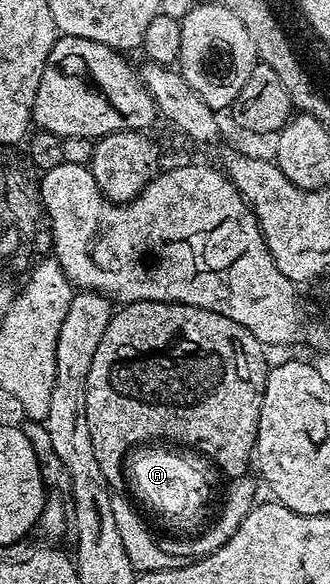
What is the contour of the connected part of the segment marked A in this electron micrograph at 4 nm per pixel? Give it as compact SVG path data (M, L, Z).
M147 445L136 450L125 467L126 482L129 487L131 483L130 494L137 503L139 498L138 506L159 523L183 523L200 518L199 510L207 499L207 479L202 469L175 451L154 451L151 447L154 446Z

